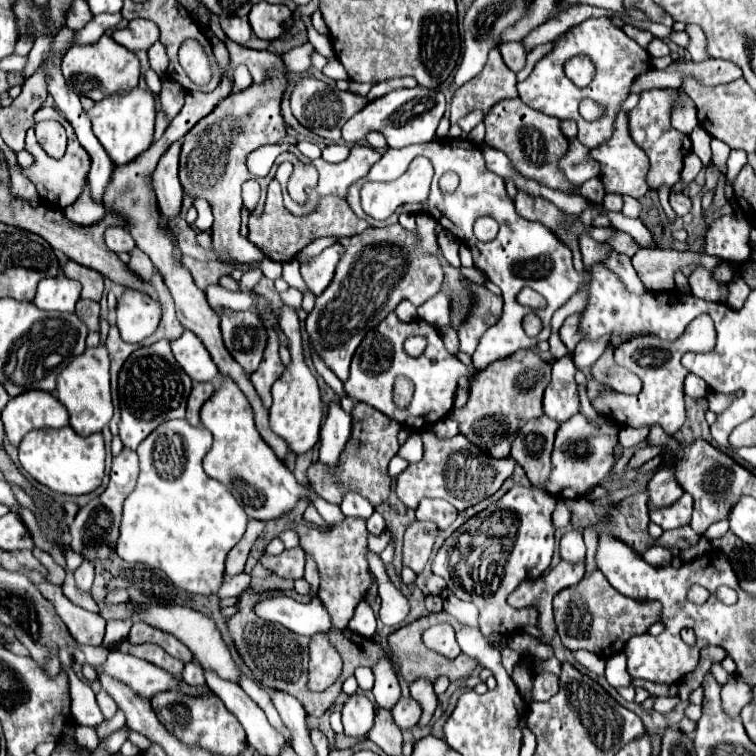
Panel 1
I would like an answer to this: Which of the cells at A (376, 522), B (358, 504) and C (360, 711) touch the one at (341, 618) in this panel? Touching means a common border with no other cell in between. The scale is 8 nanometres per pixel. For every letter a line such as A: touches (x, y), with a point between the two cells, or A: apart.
A: touches (366, 524)
B: touches (356, 514)
C: apart

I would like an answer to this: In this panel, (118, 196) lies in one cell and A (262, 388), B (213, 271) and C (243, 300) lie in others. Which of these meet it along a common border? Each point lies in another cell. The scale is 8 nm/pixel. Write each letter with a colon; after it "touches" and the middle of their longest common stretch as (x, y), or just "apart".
A: touches (256, 392)
B: touches (192, 276)
C: touches (210, 305)

